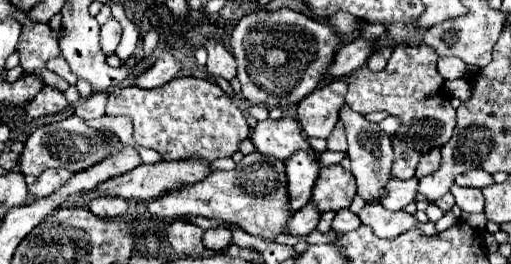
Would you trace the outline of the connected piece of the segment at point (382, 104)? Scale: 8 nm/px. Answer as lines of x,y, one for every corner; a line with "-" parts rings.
398,45
394,47
394,53
388,59
384,71
372,73
364,65
348,75
346,105
350,105
352,111
358,111
362,115
372,111
386,111
388,115
400,119
400,127
394,133
396,137
392,141
396,155
392,175
398,179
414,177
416,165
422,157
422,151
418,151
416,145
442,147
452,137
452,131
456,127
456,109
452,107
448,93
442,89
444,79
436,71
436,61
438,55
432,51
432,47

